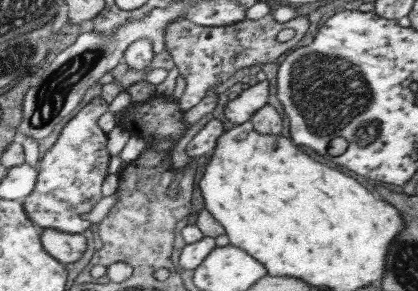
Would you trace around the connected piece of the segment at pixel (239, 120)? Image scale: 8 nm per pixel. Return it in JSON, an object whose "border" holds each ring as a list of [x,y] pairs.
{"border":[[[263,80],[242,91],[235,99],[229,100],[224,107],[224,118],[233,125],[245,123],[265,105],[267,97],[268,83]]]}

